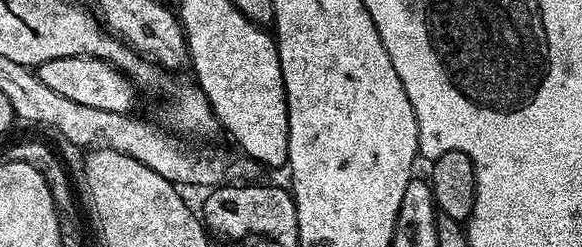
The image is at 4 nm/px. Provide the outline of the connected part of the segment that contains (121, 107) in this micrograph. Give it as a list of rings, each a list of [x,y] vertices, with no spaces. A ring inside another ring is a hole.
[[[85,54],[58,56],[58,60],[46,60],[41,66],[35,67],[34,73],[38,80],[42,80],[42,84],[46,84],[46,88],[58,92],[58,96],[66,96],[66,100],[87,104],[90,108],[102,108],[102,112],[131,114],[137,109],[137,87],[118,67],[100,58],[91,58]]]

